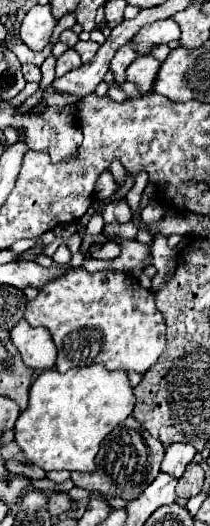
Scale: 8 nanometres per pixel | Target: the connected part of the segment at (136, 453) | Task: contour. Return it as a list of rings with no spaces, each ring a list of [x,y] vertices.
[[[128,416],[108,438],[102,442],[100,452],[96,456],[96,470],[94,472],[72,472],[72,482],[84,490],[98,490],[102,494],[118,496],[124,500],[138,498],[140,492],[146,490],[146,486],[158,476],[160,462],[164,458],[164,444],[132,416]]]

